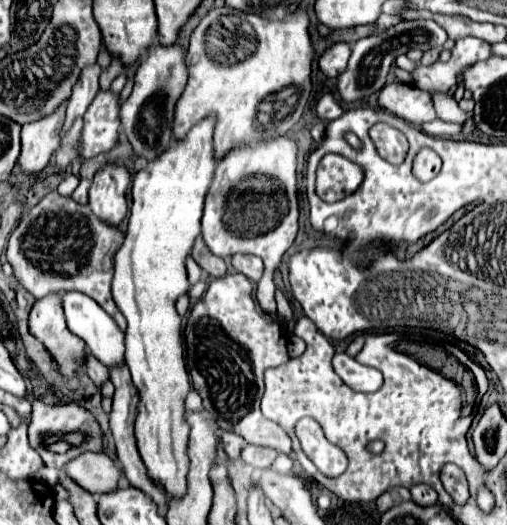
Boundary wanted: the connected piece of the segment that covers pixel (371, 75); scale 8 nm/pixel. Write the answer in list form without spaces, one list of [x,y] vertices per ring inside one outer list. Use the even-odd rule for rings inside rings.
[[[415,19],[415,21],[403,21],[395,29],[375,33],[369,37],[359,39],[353,45],[353,53],[349,57],[347,69],[337,77],[337,93],[341,97],[341,103],[355,103],[361,99],[371,97],[385,85],[385,77],[395,63],[395,57],[401,53],[407,53],[409,49],[441,49],[443,43],[447,41],[447,33],[443,27],[439,27],[433,19]]]

